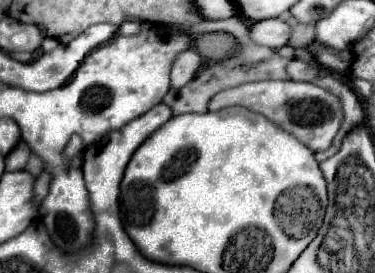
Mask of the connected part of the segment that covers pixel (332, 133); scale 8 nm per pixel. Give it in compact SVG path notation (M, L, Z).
M261 80L249 82L235 88L227 88L211 98L209 110L221 110L227 106L245 106L253 112L267 116L277 126L285 128L293 136L297 136L303 144L307 144L313 152L323 152L331 146L333 138L337 136L341 122L343 122L343 108L341 100L327 92L325 88L313 82L295 82L295 80Z

